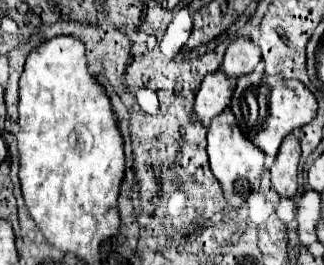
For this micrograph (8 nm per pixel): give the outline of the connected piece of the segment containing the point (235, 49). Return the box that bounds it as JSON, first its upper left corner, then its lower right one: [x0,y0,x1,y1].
[220,38,262,78]

